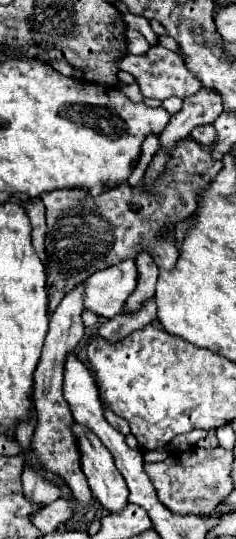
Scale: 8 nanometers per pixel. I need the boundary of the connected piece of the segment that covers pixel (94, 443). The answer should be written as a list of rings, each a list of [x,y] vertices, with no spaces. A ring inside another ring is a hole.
[[[74,424],[72,430],[78,438],[82,470],[88,478],[94,498],[112,514],[120,514],[128,506],[128,486],[114,466],[110,450],[86,426]]]

